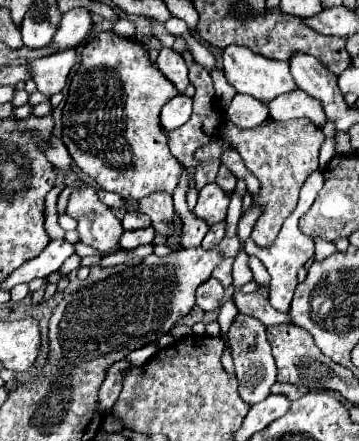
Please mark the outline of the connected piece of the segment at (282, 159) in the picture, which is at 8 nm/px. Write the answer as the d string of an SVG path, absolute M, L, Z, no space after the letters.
M267 120L261 126L249 130L241 130L235 124L225 122L221 136L241 154L247 170L261 182L261 194L255 198L255 202L263 204L265 212L259 216L251 238L259 246L273 244L283 220L295 210L303 182L311 172L319 168L319 148L325 136L319 128L315 128L311 120Z

